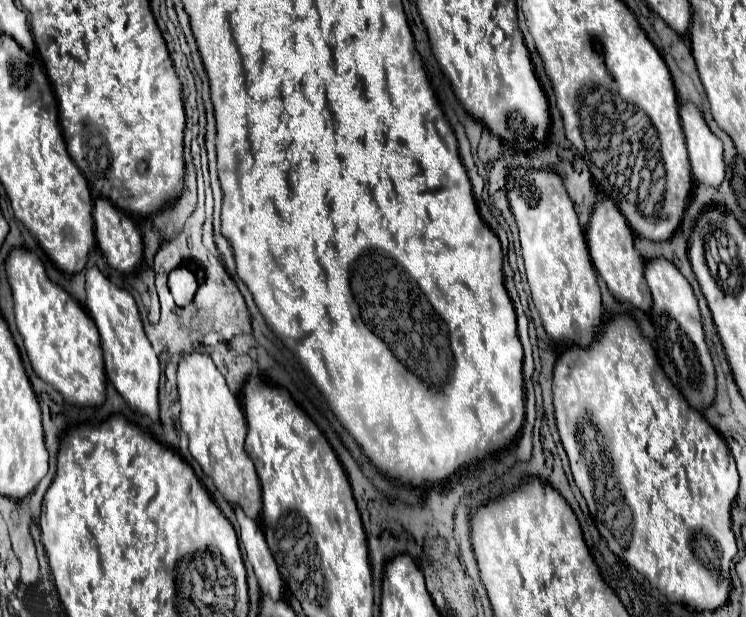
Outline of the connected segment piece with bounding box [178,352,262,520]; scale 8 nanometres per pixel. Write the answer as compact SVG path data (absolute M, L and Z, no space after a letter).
M186 354L178 362L178 396L180 396L180 426L190 440L190 454L202 466L204 474L212 478L218 492L230 502L244 508L246 516L256 520L262 510L260 482L254 462L244 450L246 418L228 390L224 376L214 366L208 354Z

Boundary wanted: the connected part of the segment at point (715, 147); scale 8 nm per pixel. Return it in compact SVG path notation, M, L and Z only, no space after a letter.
M692 102L680 104L680 120L694 180L718 188L724 180L722 142L710 132L702 112Z

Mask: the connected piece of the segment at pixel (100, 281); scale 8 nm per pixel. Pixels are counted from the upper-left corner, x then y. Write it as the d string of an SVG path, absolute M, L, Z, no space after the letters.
M98 266L90 268L86 274L86 302L88 314L98 326L100 332L100 346L104 354L106 376L120 392L120 396L130 404L134 410L158 420L158 380L160 380L160 362L154 354L144 326L136 308L134 298L126 292L116 288L100 270Z

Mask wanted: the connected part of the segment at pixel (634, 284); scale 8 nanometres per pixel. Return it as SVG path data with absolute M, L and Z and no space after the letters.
M598 194L598 200L594 204L592 218L590 218L590 224L586 230L586 238L588 238L588 250L590 250L592 264L598 270L598 274L602 276L602 280L606 282L612 296L620 302L630 302L632 306L636 306L644 312L650 312L652 296L646 290L644 260L634 248L634 234L632 234L628 222L624 220L620 208L616 208L616 204L604 194Z

